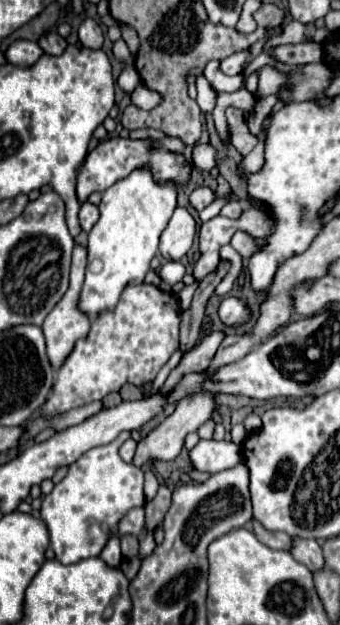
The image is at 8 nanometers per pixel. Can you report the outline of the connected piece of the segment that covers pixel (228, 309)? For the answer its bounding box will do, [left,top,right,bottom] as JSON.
[219,297,249,327]

